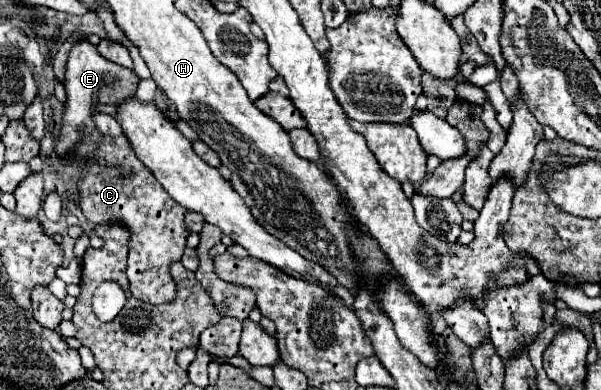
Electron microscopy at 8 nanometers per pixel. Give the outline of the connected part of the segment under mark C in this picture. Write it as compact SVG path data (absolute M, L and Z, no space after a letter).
M126 136L102 138L100 148L94 152L94 162L78 188L80 208L92 224L106 224L116 220L132 230L126 270L132 296L148 304L172 302L176 296L176 282L170 274L170 264L178 262L184 254L188 230L182 218L186 208L176 204L164 192L152 172L144 168L144 164L132 152L132 144L128 144Z

